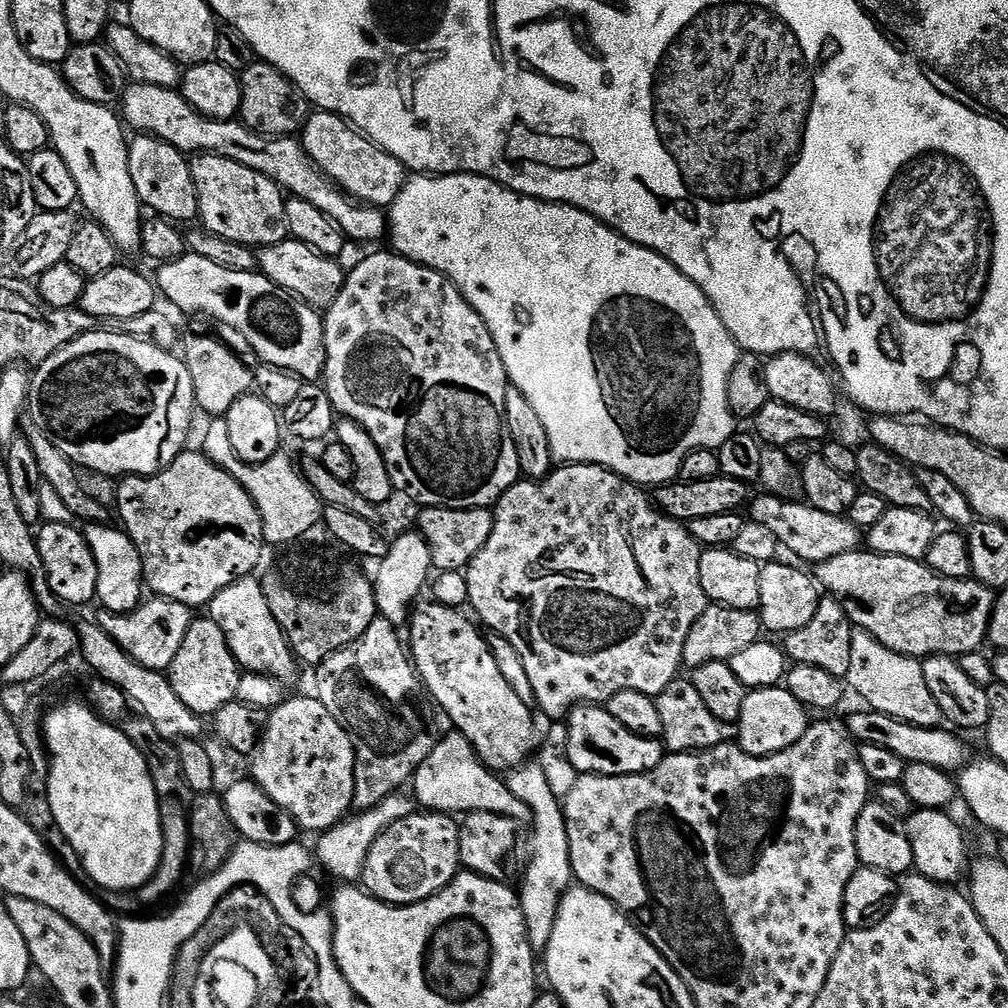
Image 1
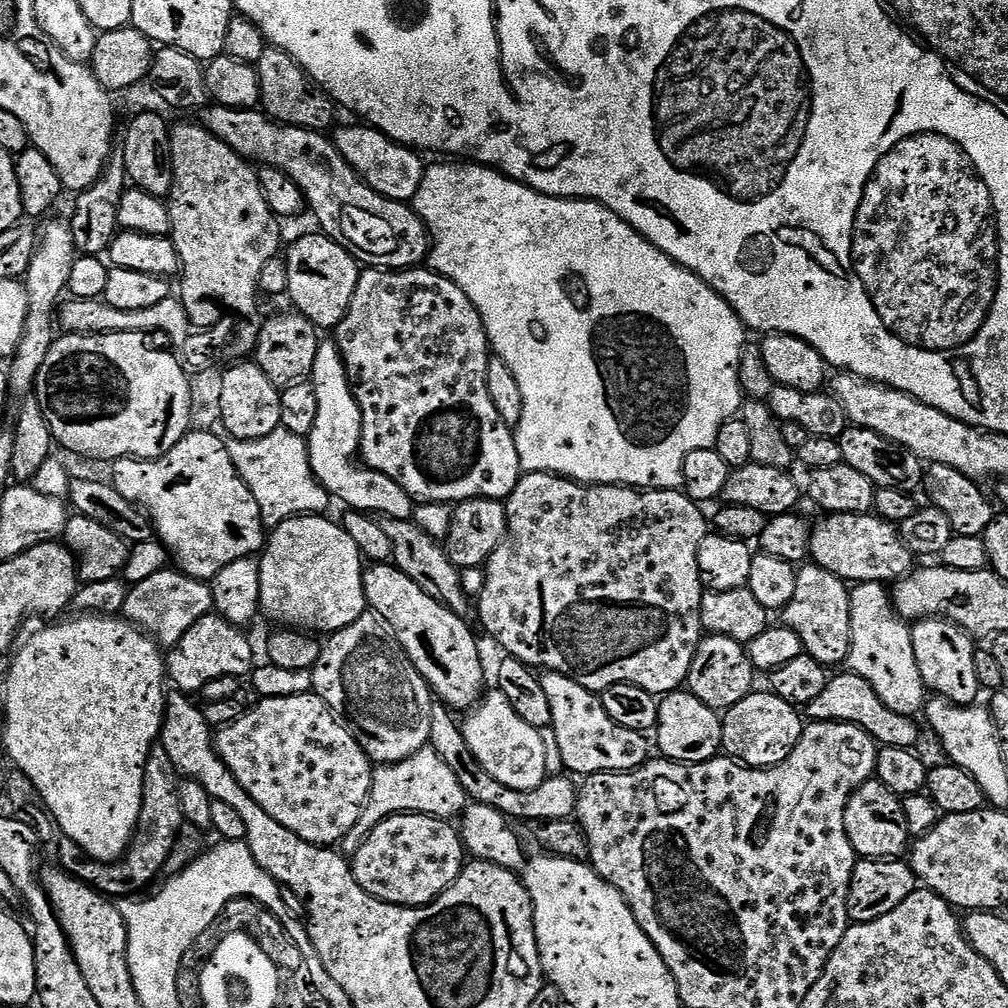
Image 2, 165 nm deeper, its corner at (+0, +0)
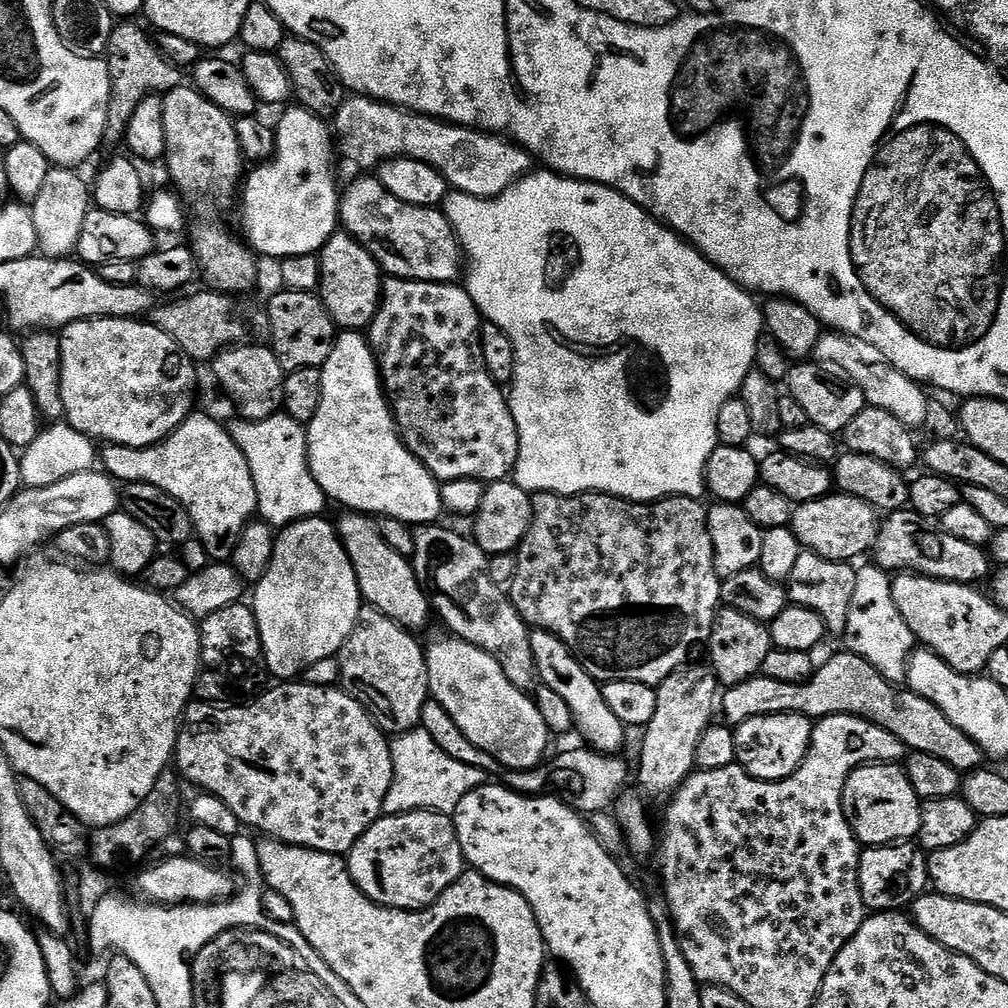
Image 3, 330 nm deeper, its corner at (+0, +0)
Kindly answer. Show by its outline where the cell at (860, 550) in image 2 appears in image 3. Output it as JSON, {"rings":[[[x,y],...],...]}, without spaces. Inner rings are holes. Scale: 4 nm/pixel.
{"rings":[[[911,510],[893,512],[887,517],[888,520],[879,525],[875,543],[872,545],[871,555],[876,555],[875,567],[883,568],[889,574],[915,574],[934,578],[935,580],[949,580],[955,584],[979,585],[979,580],[987,581],[994,565],[985,549],[979,544],[962,542],[950,534],[943,532],[935,523],[929,522],[924,517]]]}

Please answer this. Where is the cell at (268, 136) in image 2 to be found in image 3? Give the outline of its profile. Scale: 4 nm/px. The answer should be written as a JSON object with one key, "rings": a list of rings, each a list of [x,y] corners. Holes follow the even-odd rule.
{"rings":[[[379,179],[356,180],[348,189],[343,189],[340,198],[340,219],[343,231],[353,236],[368,253],[380,264],[381,269],[389,277],[398,280],[421,280],[422,282],[438,282],[451,284],[462,276],[462,253],[460,243],[456,240],[450,222],[444,217],[439,207],[423,208],[410,206],[394,194],[382,187]]]}

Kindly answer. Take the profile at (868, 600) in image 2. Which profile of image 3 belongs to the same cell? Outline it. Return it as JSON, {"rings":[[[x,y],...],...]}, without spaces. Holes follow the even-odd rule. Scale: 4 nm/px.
{"rings":[[[856,568],[854,598],[850,598],[850,614],[846,614],[846,630],[842,640],[843,643],[848,643],[845,644],[847,651],[870,662],[870,666],[874,666],[874,670],[878,670],[882,678],[900,686],[907,681],[908,659],[918,641],[910,626],[906,626],[902,614],[898,614],[898,606],[894,606],[892,581],[893,577],[883,568]]]}

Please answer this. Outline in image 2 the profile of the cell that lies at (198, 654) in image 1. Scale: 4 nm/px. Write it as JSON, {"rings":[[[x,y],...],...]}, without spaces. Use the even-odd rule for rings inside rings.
{"rings":[[[209,614],[194,622],[194,626],[190,626],[190,630],[186,630],[186,634],[182,634],[182,638],[167,653],[166,672],[171,683],[173,680],[175,687],[185,694],[196,694],[192,692],[202,691],[207,684],[223,676],[247,677],[257,660],[244,632],[247,631],[243,627],[231,624],[219,614]]]}

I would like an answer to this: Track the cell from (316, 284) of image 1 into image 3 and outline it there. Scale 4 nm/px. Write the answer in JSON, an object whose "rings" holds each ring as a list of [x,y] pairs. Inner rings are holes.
{"rings":[[[337,231],[320,249],[320,287],[318,295],[330,318],[340,330],[364,330],[380,309],[382,269],[362,245],[347,232]]]}

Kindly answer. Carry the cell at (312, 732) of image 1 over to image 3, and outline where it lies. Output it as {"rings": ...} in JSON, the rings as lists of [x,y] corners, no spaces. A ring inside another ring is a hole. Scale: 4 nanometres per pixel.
{"rings":[[[284,682],[280,688],[272,688],[265,696],[260,696],[252,705],[248,702],[239,706],[217,706],[208,716],[214,716],[214,732],[202,732],[198,740],[192,736],[192,742],[188,742],[188,750],[182,752],[182,748],[176,748],[174,753],[174,768],[185,781],[197,784],[209,796],[217,796],[234,814],[240,819],[241,825],[245,829],[257,828],[264,832],[265,837],[273,840],[281,840],[283,844],[295,844],[297,848],[309,848],[319,852],[329,852],[335,856],[346,854],[374,826],[374,822],[385,815],[383,802],[386,800],[387,791],[390,790],[392,780],[391,746],[389,737],[380,731],[380,727],[375,724],[361,704],[354,698],[350,698],[339,687],[329,686],[319,688],[317,684],[307,682]]]}

